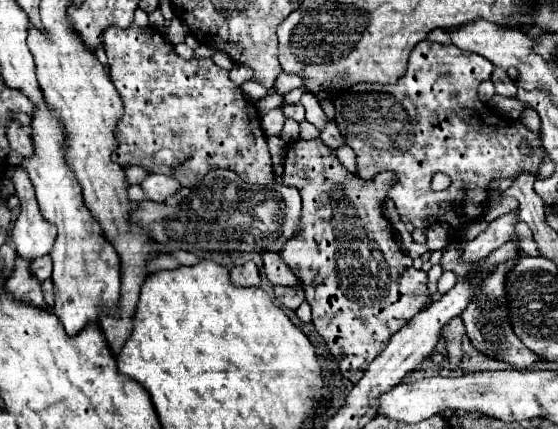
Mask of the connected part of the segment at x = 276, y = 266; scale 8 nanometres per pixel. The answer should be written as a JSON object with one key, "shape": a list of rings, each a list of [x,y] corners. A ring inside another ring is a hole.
{"shape":[[[264,253],[264,255],[262,255],[262,261],[264,261],[266,277],[270,279],[272,285],[298,287],[298,279],[296,279],[294,273],[286,267],[286,263],[282,261],[282,257],[280,257],[278,253]]]}

